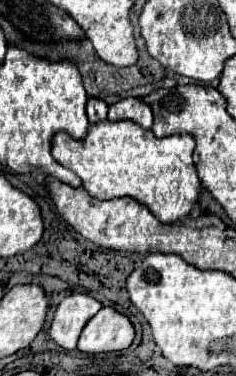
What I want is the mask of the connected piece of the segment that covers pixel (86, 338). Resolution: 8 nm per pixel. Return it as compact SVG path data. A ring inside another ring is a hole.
M101 308L83 328L77 350L83 354L103 354L125 350L135 338L135 330L127 316L115 308Z

